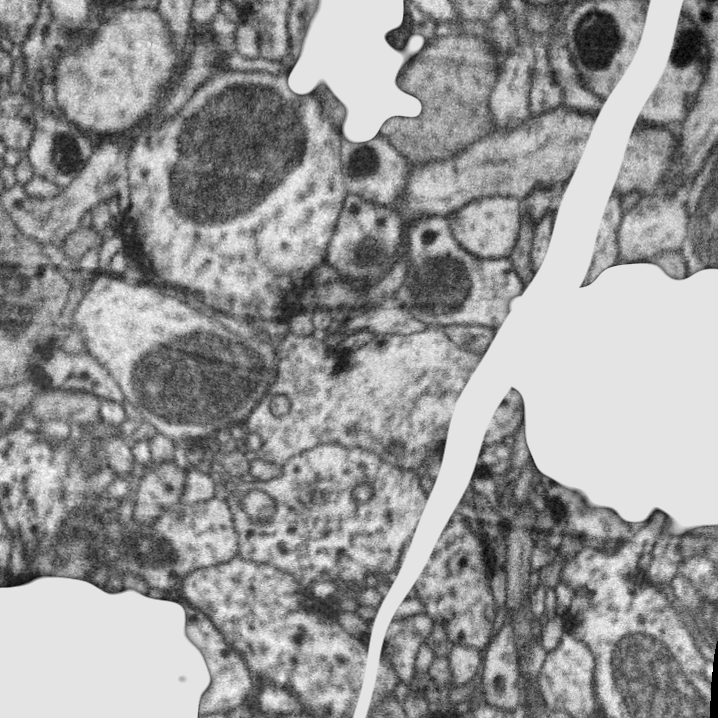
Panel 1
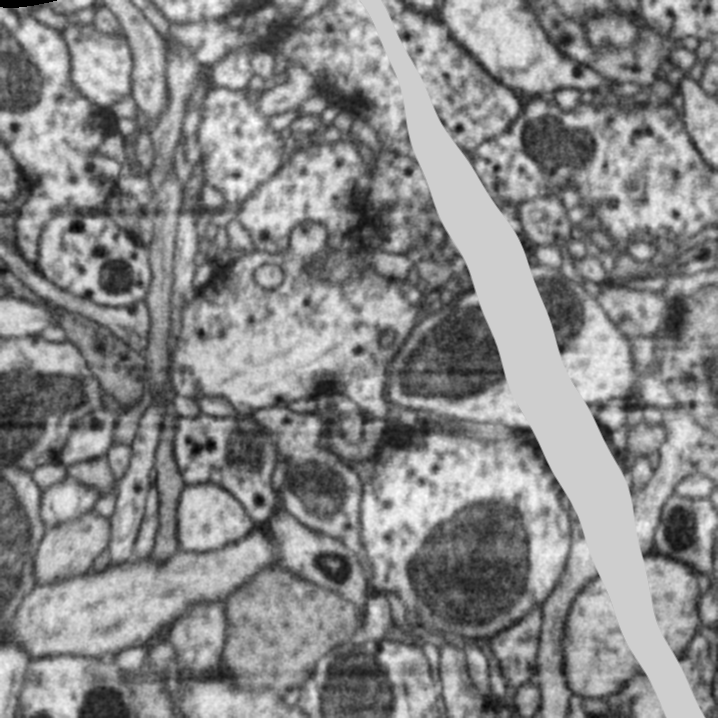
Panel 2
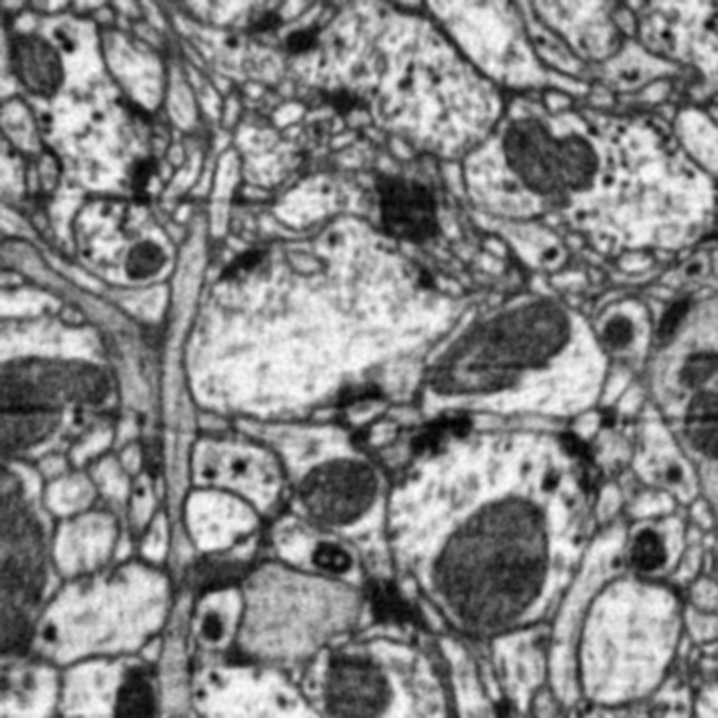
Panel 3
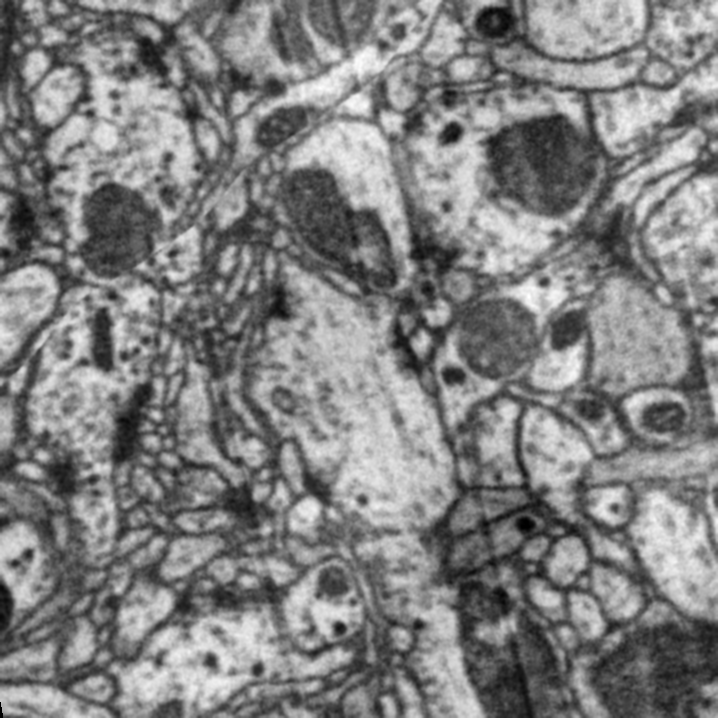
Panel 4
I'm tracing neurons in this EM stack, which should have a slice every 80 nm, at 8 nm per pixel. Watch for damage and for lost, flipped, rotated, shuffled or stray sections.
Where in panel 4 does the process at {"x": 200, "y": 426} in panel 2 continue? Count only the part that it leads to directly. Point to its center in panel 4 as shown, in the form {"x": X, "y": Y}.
{"x": 496, "y": 422}

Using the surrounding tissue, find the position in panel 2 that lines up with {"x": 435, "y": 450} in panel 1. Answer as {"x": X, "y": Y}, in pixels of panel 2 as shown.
{"x": 228, "y": 266}

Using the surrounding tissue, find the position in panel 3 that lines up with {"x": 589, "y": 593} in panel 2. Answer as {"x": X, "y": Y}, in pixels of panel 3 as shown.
{"x": 599, "y": 590}

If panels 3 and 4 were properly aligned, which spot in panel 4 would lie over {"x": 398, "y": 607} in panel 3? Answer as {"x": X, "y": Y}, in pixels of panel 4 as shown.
{"x": 602, "y": 250}

